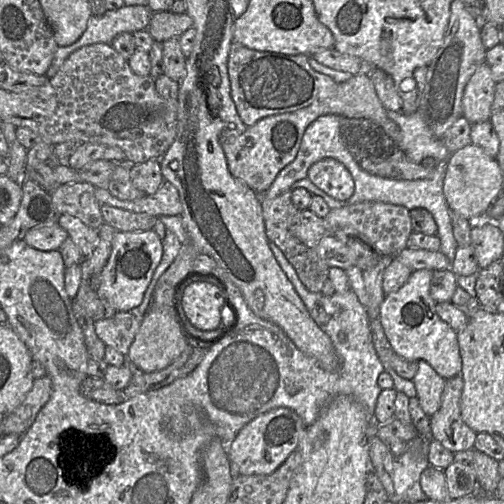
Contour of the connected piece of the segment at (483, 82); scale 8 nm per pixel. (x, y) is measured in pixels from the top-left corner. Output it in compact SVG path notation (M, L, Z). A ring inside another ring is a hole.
M482 63L468 81L463 94L463 116L471 123L490 120L496 82L489 65Z

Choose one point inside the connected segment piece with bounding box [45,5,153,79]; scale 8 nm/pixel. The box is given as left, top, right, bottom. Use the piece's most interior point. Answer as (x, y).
(100, 29)

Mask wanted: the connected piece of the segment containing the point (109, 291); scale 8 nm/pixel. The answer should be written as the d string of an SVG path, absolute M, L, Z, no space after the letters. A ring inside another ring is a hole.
M154 229L116 231L112 250L100 275L100 289L117 312L128 312L139 306L163 254L162 240Z

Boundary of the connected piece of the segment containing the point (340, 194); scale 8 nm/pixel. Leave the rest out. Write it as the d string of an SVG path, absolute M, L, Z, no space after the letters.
M324 158L308 170L308 179L334 199L345 201L354 193L355 183L348 169L338 160Z

